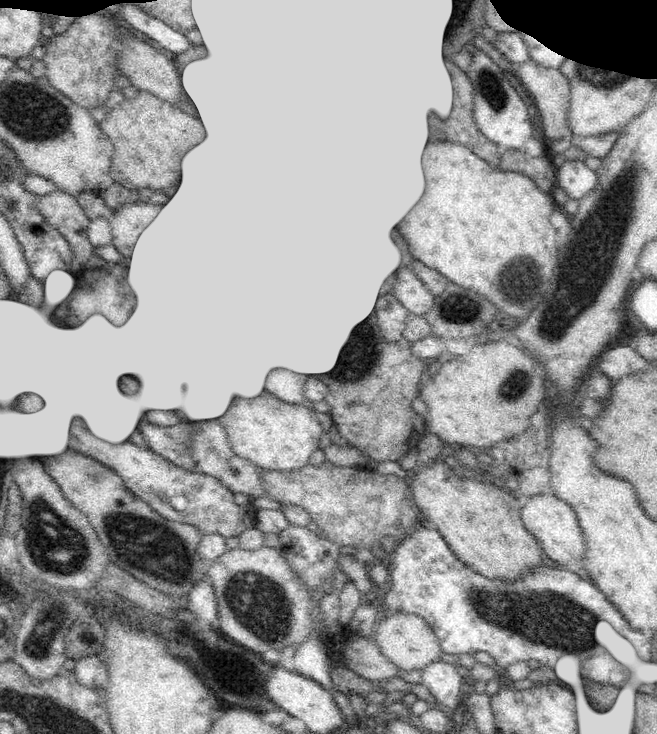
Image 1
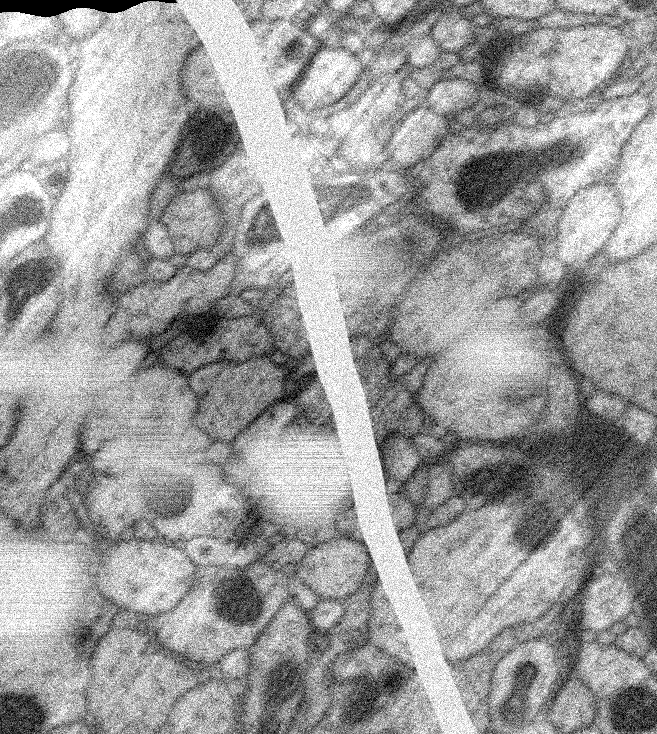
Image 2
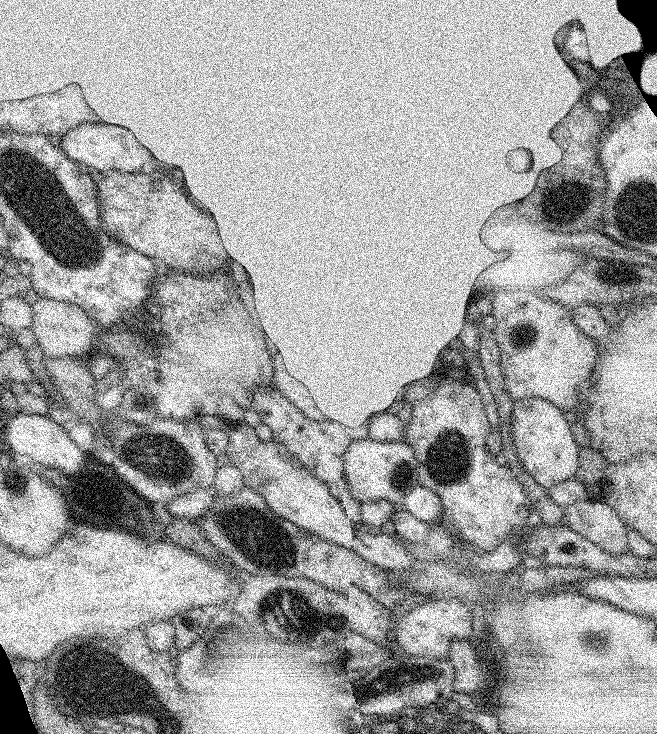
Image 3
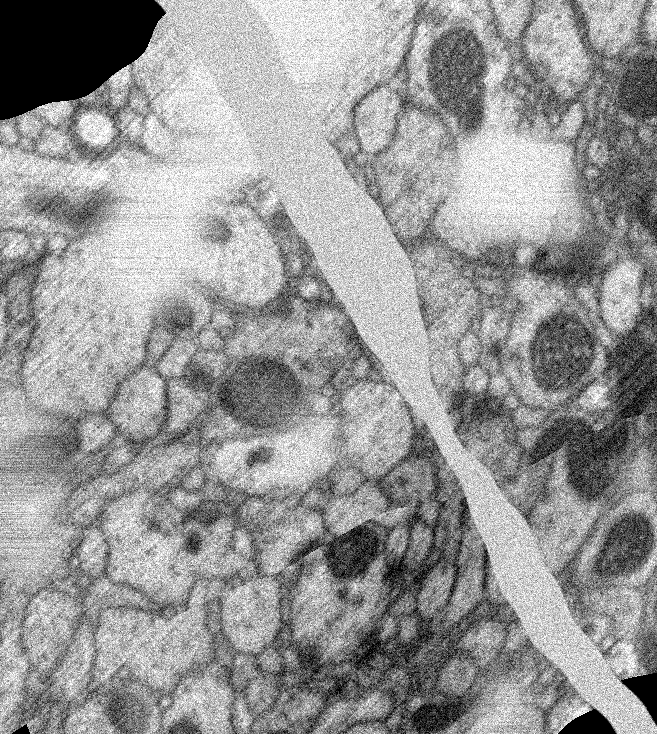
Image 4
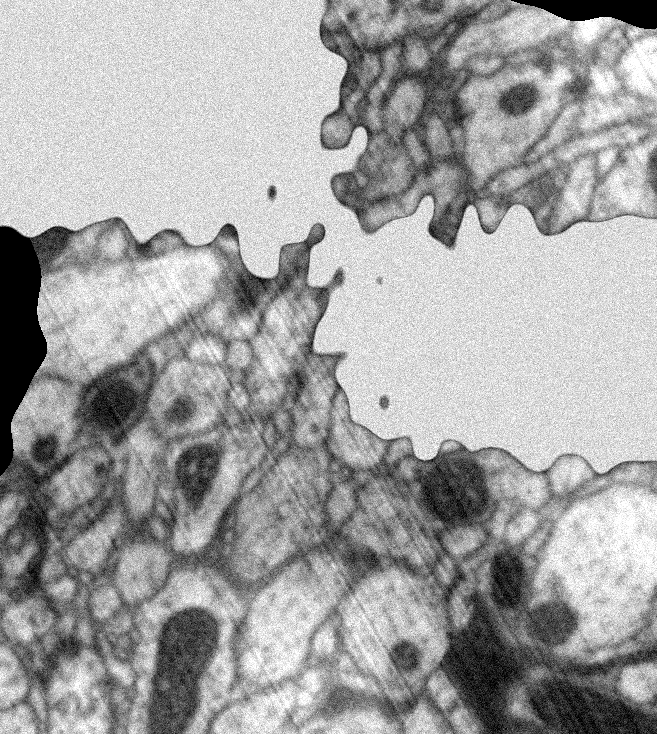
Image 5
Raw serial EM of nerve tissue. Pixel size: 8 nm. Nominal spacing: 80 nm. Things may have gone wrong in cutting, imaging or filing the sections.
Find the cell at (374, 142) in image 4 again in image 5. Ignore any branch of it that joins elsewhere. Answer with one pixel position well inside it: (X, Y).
(239, 728)

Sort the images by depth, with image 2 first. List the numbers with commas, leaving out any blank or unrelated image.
2, 5, 3, 1, 4

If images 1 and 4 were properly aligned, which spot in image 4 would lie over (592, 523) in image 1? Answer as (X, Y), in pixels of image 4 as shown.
(357, 81)

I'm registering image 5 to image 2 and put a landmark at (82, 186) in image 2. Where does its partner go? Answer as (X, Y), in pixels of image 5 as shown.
(154, 273)

